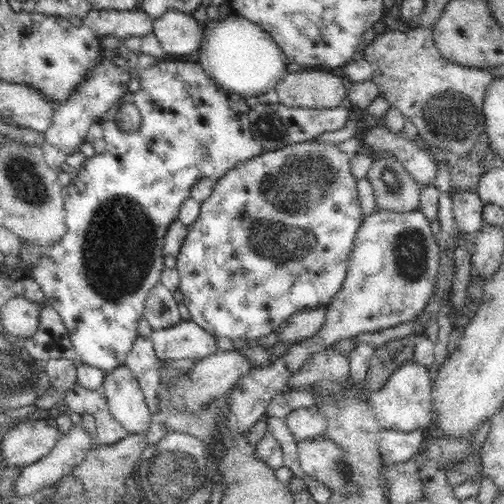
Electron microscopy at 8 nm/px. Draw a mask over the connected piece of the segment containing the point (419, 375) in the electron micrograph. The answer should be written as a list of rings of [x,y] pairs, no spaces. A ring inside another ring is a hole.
[[[412,360],[394,370],[380,390],[369,391],[368,407],[376,415],[380,428],[412,432],[428,427],[431,422],[431,382],[428,371],[428,367]]]

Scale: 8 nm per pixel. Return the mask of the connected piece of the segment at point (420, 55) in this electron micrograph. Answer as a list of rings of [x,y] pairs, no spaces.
[[[422,27],[406,29],[406,32],[388,29],[377,35],[372,44],[362,44],[359,55],[372,65],[371,79],[378,87],[379,94],[385,98],[389,107],[398,108],[404,118],[414,124],[418,129],[418,134],[425,140],[426,146],[447,150],[456,156],[466,156],[478,148],[478,138],[487,128],[483,102],[487,88],[494,78],[490,68],[480,70],[447,60],[440,55],[433,41],[432,29]]]

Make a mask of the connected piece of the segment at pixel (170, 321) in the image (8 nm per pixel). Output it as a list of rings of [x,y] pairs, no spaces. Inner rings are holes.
[[[160,282],[150,291],[142,317],[148,320],[152,329],[166,328],[182,320],[172,291]]]

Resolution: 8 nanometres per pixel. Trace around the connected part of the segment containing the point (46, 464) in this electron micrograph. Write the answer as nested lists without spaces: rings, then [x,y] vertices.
[[[84,423],[72,424],[68,432],[61,433],[58,442],[49,454],[46,454],[44,458],[40,458],[36,463],[24,466],[20,475],[14,480],[16,493],[20,497],[24,497],[25,495],[29,495],[30,497],[41,496],[41,490],[52,487],[60,478],[64,478],[67,474],[72,473],[72,470],[76,466],[79,466],[86,460],[86,455],[91,450],[90,446],[92,446],[92,435],[84,427]]]

